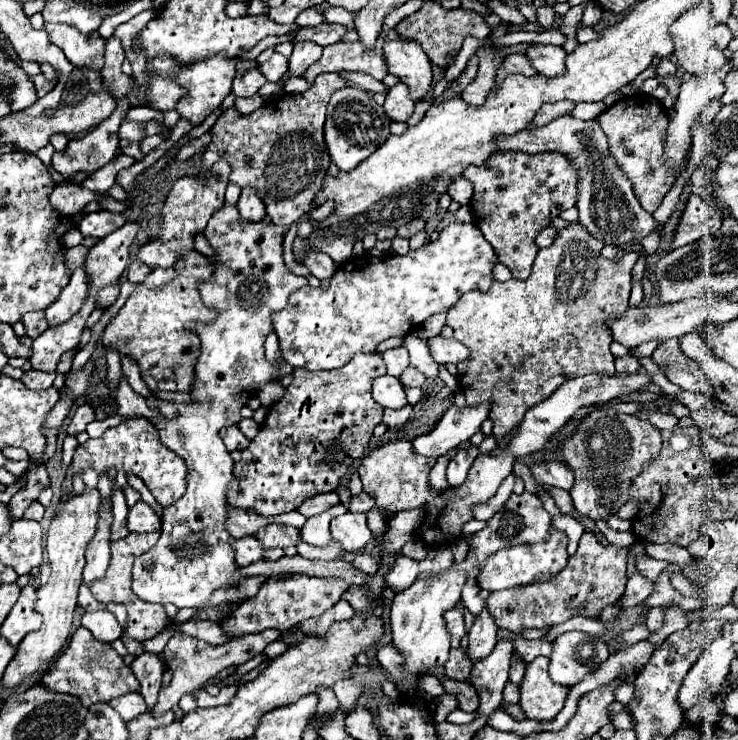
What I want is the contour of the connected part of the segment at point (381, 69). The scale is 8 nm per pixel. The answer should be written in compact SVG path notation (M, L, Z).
M393 30L383 32L373 50L361 50L359 42L353 42L353 44L335 42L331 46L325 46L319 62L311 64L305 70L303 78L313 82L323 72L365 72L365 74L371 74L375 80L383 80L387 76L387 66L385 66L381 42L385 38L395 38L395 36L397 34Z

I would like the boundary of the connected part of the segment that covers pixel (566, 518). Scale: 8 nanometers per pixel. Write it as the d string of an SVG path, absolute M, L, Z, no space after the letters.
M560 514L552 517L555 529L564 532L568 537L567 552L572 556L579 544L579 540L584 533L584 529L579 521L570 515Z

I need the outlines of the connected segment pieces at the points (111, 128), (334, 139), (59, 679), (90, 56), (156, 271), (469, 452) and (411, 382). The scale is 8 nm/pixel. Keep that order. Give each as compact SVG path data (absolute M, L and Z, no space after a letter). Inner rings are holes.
M119 106L105 122L101 122L101 126L89 130L81 138L73 138L65 152L55 152L53 168L61 176L75 174L77 170L83 170L93 176L101 166L113 160L119 146L117 124L121 124L119 120L125 118L129 108L131 106Z
M345 86L333 92L327 104L327 122L325 122L325 142L327 150L343 172L355 170L365 158L369 158L389 136L389 116L383 106L379 106L373 96L361 88Z
M77 628L67 650L57 658L57 662L49 668L43 680L51 690L69 692L81 698L83 706L91 706L97 702L111 702L117 696L129 692L141 692L139 680L133 676L131 668L123 662L123 658L115 652L111 644L103 644L93 638L87 628Z
M45 24L45 30L49 30L49 36L53 38L55 46L61 46L69 62L73 62L73 66L95 72L103 70L105 40L97 32L81 34L75 26L65 26L65 24L53 24L53 26Z
M155 266L141 284L145 284L147 288L151 288L151 286L157 288L157 286L169 284L171 278L175 278L175 276L177 276L177 274L175 274L175 268L173 268L173 266L171 266L171 268L159 268L159 266Z
M477 446L461 448L457 452L457 456L449 462L449 466L447 466L447 480L449 480L449 486L451 488L457 488L457 486L461 486L465 482L467 472L469 472L473 460L477 458L477 454L479 454Z
M409 366L409 368L399 376L399 382L401 382L403 386L423 386L425 374L421 374L421 372L415 370L413 366Z

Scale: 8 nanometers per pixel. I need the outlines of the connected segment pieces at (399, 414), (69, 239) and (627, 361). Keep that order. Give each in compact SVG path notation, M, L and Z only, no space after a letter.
M405 406L405 408L399 408L399 410L389 410L389 408L387 408L385 414L383 414L383 424L385 424L387 428L403 426L403 424L407 422L409 414L411 414L411 406Z
M74 228L74 229L70 230L69 232L67 232L63 236L62 243L67 249L69 249L69 248L72 248L74 246L80 245L83 238L84 237L81 234L81 232L79 231L79 229Z
M627 354L621 358L615 358L615 370L617 370L617 374L635 374L641 370L641 364L635 356Z

